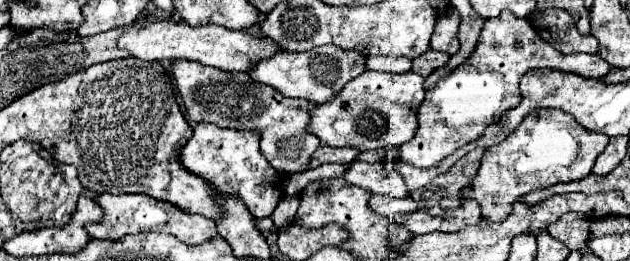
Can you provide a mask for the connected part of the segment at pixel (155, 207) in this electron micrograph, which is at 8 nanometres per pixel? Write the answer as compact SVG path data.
M145 194L97 195L95 203L103 207L105 215L101 221L85 225L89 237L93 237L93 239L123 239L125 235L141 235L141 233L159 231L159 233L169 233L187 245L199 245L203 241L209 241L211 237L219 235L215 229L215 221L211 221L203 215L179 213L179 209L175 209L175 205L171 205L167 201L155 201Z

